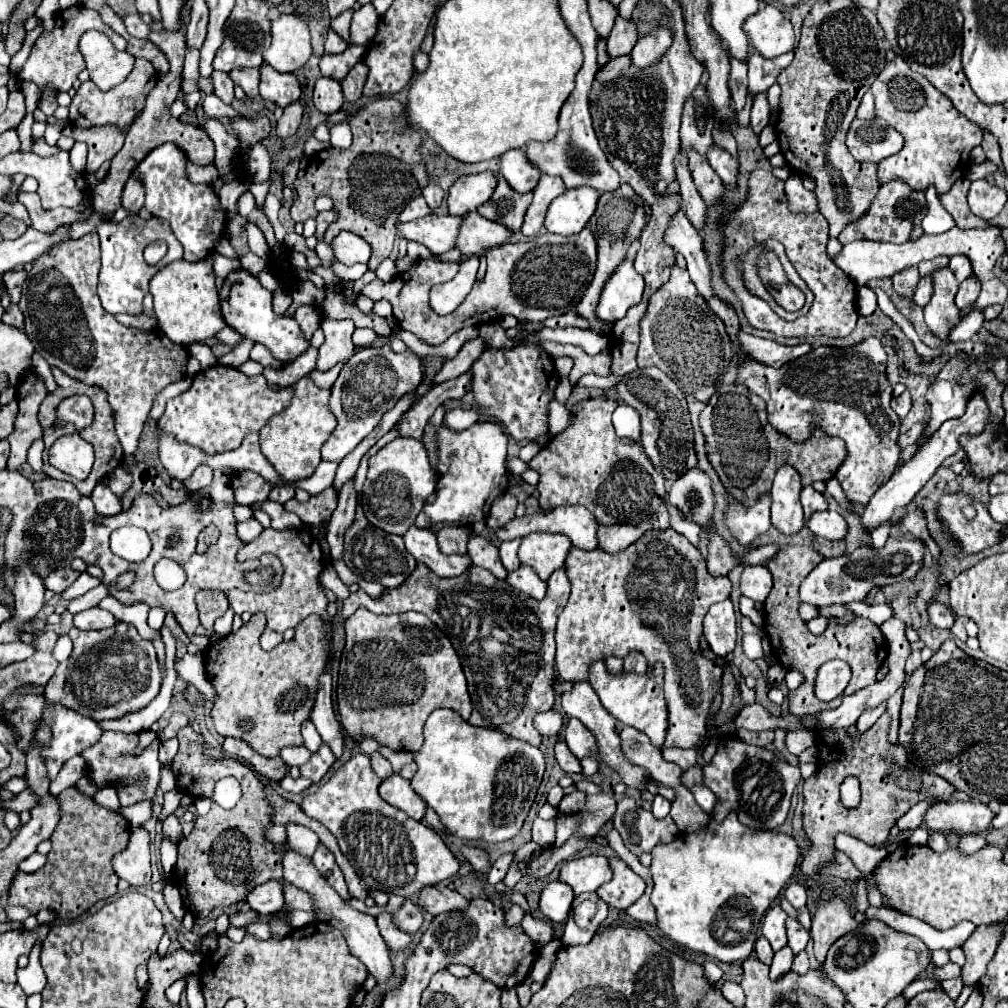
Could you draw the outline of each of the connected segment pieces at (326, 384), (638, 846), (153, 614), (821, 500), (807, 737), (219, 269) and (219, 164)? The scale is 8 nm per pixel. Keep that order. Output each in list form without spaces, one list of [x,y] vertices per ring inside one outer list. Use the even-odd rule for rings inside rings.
[[[338,363],[338,365],[334,365],[334,367],[328,369],[328,371],[312,371],[312,373],[310,373],[310,379],[314,379],[314,383],[316,383],[318,387],[322,387],[322,389],[330,389],[332,383],[336,381],[336,377],[338,377],[342,365],[344,365],[344,363]]]
[[[624,797],[618,801],[612,823],[614,829],[620,833],[624,845],[634,855],[648,853],[658,843],[670,843],[680,835],[676,823],[670,817],[656,819],[650,811],[640,807],[632,797]]]
[[[150,607],[150,611],[148,611],[148,625],[154,627],[154,629],[162,627],[162,623],[164,623],[164,615],[166,615],[164,609],[160,609],[160,607]]]
[[[804,487],[800,493],[800,501],[804,507],[804,517],[808,519],[808,515],[812,515],[812,511],[826,511],[828,509],[828,501],[822,493],[814,491],[812,487]]]
[[[788,731],[786,735],[786,746],[790,753],[798,756],[804,749],[815,746],[818,739],[813,731]]]
[[[214,253],[212,255],[212,267],[214,267],[214,273],[222,279],[228,277],[228,273],[232,273],[234,269],[240,267],[240,261],[238,259],[230,259],[230,257],[224,257],[220,253]]]
[[[208,119],[206,121],[206,131],[208,131],[208,137],[214,141],[216,145],[216,169],[220,171],[220,177],[230,173],[234,167],[234,155],[236,155],[236,137],[234,135],[228,135],[228,131],[224,129],[224,125],[216,119]]]

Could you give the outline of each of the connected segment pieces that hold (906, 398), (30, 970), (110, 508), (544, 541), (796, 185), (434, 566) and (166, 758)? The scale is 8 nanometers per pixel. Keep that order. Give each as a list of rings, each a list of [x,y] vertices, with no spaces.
[[[904,391],[900,397],[894,397],[892,399],[892,409],[896,411],[896,415],[902,419],[902,417],[906,417],[906,413],[910,411],[910,407],[912,407],[912,401],[910,401],[910,393],[908,391]]]
[[[37,943],[34,945],[32,951],[29,954],[29,963],[26,969],[18,969],[18,985],[22,987],[22,991],[26,995],[32,995],[32,993],[40,993],[46,985],[46,975],[42,971],[42,965],[40,965],[40,950],[41,945]]]
[[[100,481],[100,483],[94,487],[90,499],[94,501],[94,507],[96,507],[96,513],[98,513],[98,515],[116,515],[116,513],[122,511],[122,507],[120,507],[120,497],[118,497],[116,493],[112,493],[110,487],[108,487],[104,481]]]
[[[530,533],[522,537],[518,557],[524,565],[534,567],[542,581],[548,581],[552,571],[564,565],[572,543],[566,535],[552,533]]]
[[[790,177],[786,181],[786,195],[788,195],[792,211],[808,211],[808,213],[818,211],[814,193],[808,191],[808,189],[804,189],[800,177]]]
[[[412,525],[404,535],[404,545],[408,553],[418,561],[424,563],[436,577],[452,579],[472,569],[472,559],[468,553],[464,555],[444,555],[436,543],[436,529],[420,529]]]
[[[176,738],[163,741],[159,747],[158,758],[163,766],[167,766],[172,761],[178,751],[179,743]]]

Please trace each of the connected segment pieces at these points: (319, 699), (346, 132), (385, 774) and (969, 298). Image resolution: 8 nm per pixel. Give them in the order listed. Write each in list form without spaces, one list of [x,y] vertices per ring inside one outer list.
[[[326,667],[326,671],[320,675],[320,685],[316,691],[314,707],[310,711],[310,721],[318,729],[322,741],[328,747],[332,747],[336,757],[340,757],[344,749],[344,733],[340,727],[340,721],[334,715],[330,693],[332,693],[332,677],[330,677],[330,667]]]
[[[348,122],[337,123],[329,129],[332,147],[346,149],[352,143],[352,133]]]
[[[372,753],[372,755],[370,755],[370,763],[372,763],[372,771],[374,771],[376,775],[380,775],[382,779],[388,779],[388,777],[394,773],[390,761],[386,761],[380,753]]]
[[[968,277],[966,281],[962,281],[960,287],[958,287],[958,293],[956,293],[958,309],[964,309],[964,307],[972,305],[976,301],[978,293],[980,293],[980,281],[976,277]]]

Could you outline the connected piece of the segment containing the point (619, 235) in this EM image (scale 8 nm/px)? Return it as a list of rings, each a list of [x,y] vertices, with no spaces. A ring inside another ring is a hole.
[[[620,183],[620,187],[616,191],[600,195],[596,211],[590,217],[588,225],[590,225],[590,229],[592,229],[596,241],[598,241],[598,267],[596,267],[596,275],[594,275],[594,279],[592,279],[586,295],[582,297],[582,301],[578,305],[578,313],[592,323],[592,331],[594,333],[600,333],[602,321],[598,321],[596,315],[594,315],[594,311],[596,311],[596,299],[600,297],[600,287],[604,287],[604,279],[608,279],[608,275],[612,275],[614,267],[620,265],[620,261],[624,259],[628,247],[632,245],[632,241],[636,241],[640,237],[640,231],[646,225],[644,201],[642,201],[642,197],[632,187],[628,187],[626,183]]]

